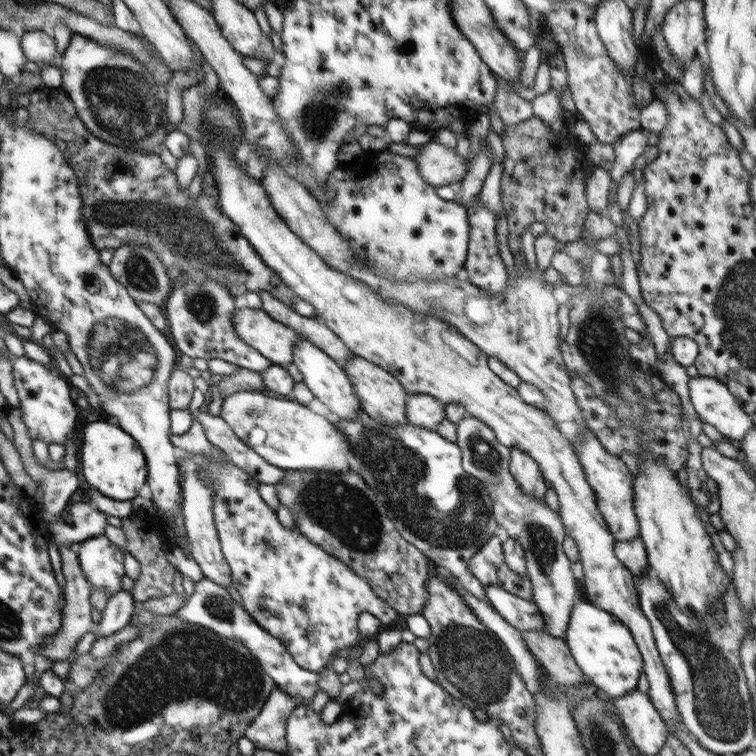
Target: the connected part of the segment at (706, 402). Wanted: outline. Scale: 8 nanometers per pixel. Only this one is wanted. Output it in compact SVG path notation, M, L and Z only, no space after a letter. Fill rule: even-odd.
M700 375L692 377L689 380L689 395L697 414L733 443L739 444L754 425L751 415L745 412L728 387L719 380Z

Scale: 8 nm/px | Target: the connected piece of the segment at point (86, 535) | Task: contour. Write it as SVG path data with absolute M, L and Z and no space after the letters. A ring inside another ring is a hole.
M86 502L73 503L72 506L67 507L59 521L49 524L52 527L52 534L55 536L59 548L62 545L76 547L83 540L103 535L108 525L106 515L100 510L96 510L92 504Z

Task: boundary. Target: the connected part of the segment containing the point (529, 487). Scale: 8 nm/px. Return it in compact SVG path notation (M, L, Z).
M510 448L511 462L510 474L516 479L520 488L526 495L530 495L541 501L544 499L547 488L544 483L545 478L540 472L540 466L526 451Z

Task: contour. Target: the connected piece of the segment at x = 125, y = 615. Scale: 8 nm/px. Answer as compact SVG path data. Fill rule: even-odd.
M118 591L107 600L107 605L102 612L102 620L97 625L97 638L110 636L131 622L134 612L135 598L128 591Z

